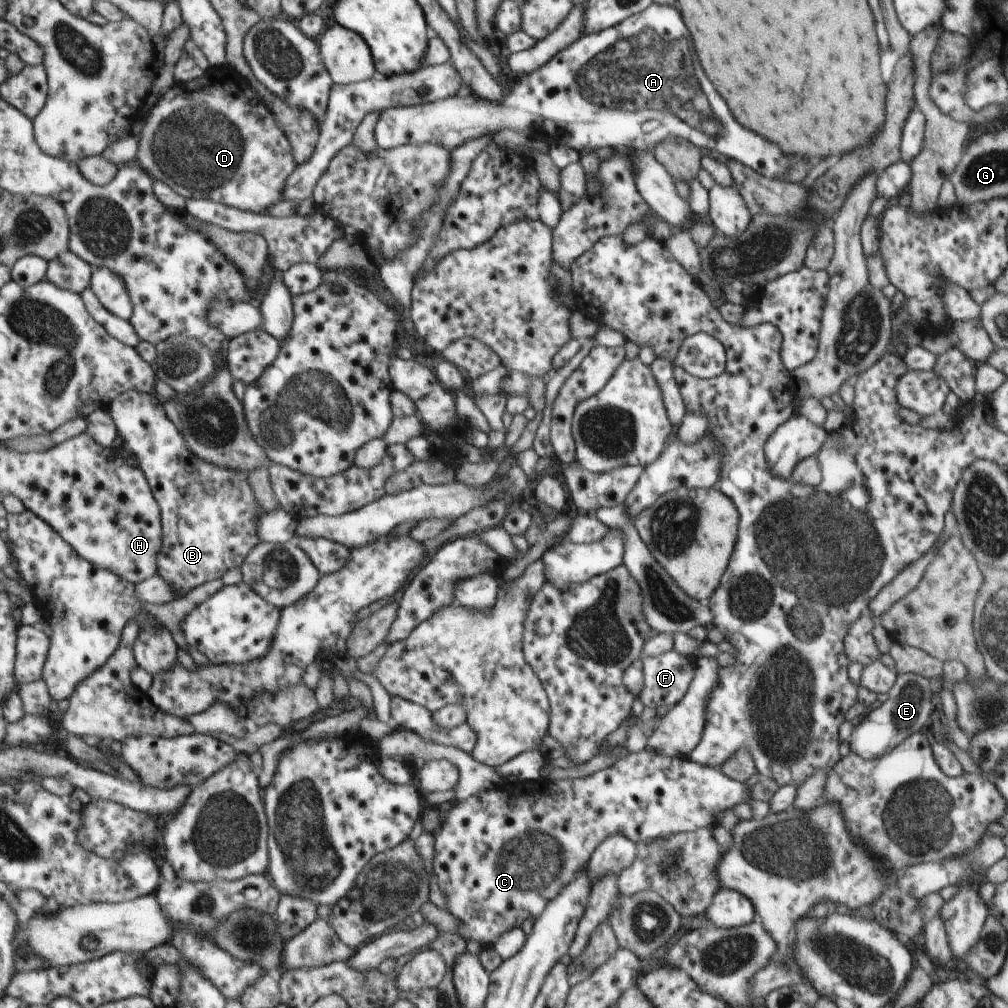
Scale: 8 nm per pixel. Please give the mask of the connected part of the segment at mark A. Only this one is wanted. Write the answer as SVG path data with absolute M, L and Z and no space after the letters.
M653 3L643 12L617 26L592 35L583 35L547 64L531 74L520 76L520 80L510 86L509 91L505 90L497 100L458 94L436 102L384 110L374 128L376 145L382 150L390 150L404 145L422 146L432 142L444 146L452 153L472 138L480 138L490 132L495 135L504 129L527 133L545 146L566 146L578 152L584 148L596 150L604 147L652 151L652 148L666 138L684 138L701 150L719 152L723 160L736 160L765 178L784 180L786 170L794 164L794 156L784 154L774 142L768 142L766 138L736 124L728 104L706 78L696 50L682 50L692 48L694 44L680 12L672 6L674 5Z

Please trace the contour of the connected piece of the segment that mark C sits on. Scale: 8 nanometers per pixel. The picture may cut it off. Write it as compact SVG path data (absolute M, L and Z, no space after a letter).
M645 749L636 753L628 753L625 757L618 759L615 764L609 768L595 772L592 776L585 778L576 778L574 780L552 780L538 779L537 781L524 781L512 784L502 784L493 788L480 790L478 794L466 798L466 800L455 800L444 808L444 822L440 832L434 834L434 857L433 857L433 872L436 874L437 884L442 894L446 896L446 910L456 918L458 924L457 934L460 934L464 941L475 940L482 947L490 948L506 934L508 930L520 927L525 920L536 918L542 914L544 906L552 898L556 898L562 890L562 886L570 884L574 880L574 874L578 874L578 870L582 870L588 865L594 850L600 846L604 838L609 838L612 834L626 834L632 842L653 842L654 838L667 838L670 834L686 833L697 830L702 827L714 827L716 816L723 812L732 809L735 805L741 802L750 800L752 792L747 788L744 782L738 782L728 778L723 774L720 768L711 768L702 766L698 762L689 760L688 757L668 757L658 752Z

